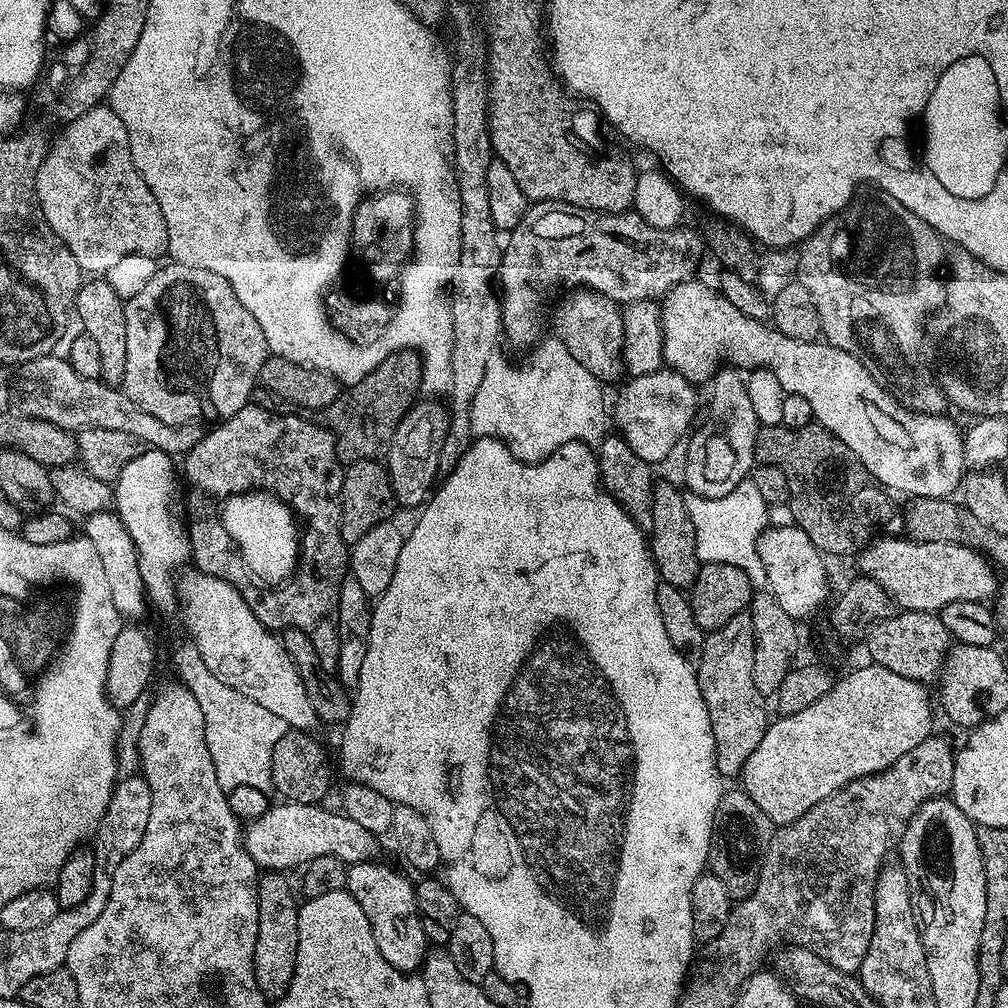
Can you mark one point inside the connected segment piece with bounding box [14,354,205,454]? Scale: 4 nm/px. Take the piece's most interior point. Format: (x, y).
(49, 388)

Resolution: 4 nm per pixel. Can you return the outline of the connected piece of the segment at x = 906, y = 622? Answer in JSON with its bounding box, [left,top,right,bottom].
[866,611,950,682]

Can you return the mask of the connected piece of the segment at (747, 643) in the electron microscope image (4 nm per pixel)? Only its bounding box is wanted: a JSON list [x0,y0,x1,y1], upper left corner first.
[695,611,770,777]

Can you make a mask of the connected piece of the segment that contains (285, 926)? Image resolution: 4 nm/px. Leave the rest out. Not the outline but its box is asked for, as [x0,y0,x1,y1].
[254,871,300,1001]

